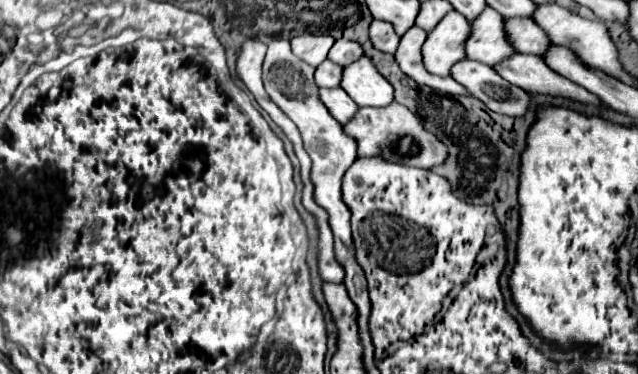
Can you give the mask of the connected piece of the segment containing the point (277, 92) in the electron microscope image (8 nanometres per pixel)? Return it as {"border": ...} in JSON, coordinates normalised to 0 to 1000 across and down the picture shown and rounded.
{"border":[[[450,104],[422,110],[418,147],[412,163],[412,227],[415,227],[415,243],[422,249],[422,259],[428,265],[428,275],[466,334],[475,388],[478,388],[478,404],[487,420],[487,436],[491,436],[487,441],[491,447],[487,484],[494,500],[491,532],[497,548],[503,548],[516,570],[516,607],[519,607],[522,639],[525,639],[525,687],[534,703],[534,714],[541,719],[538,757],[544,767],[550,805],[560,816],[560,874],[566,880],[569,869],[575,869],[582,816],[578,816],[572,735],[556,698],[556,660],[553,660],[550,607],[547,607],[550,570],[547,570],[544,548],[534,537],[534,473],[541,468],[547,441],[560,425],[560,382],[553,377],[553,366],[538,356],[534,334],[528,324],[522,324],[522,313],[516,313],[516,297],[500,270],[497,227],[491,217],[491,190],[494,190],[494,179],[481,174],[478,163],[472,163],[469,152],[462,152],[456,142]]]}

